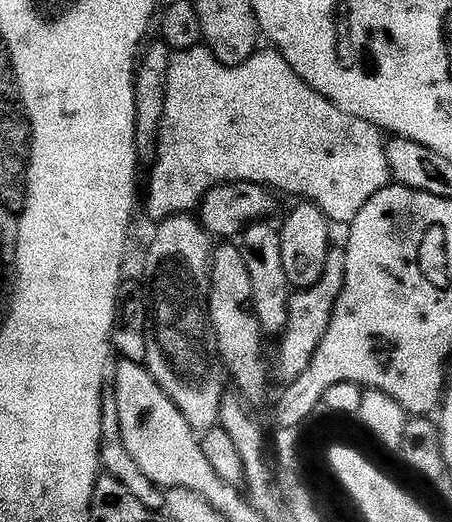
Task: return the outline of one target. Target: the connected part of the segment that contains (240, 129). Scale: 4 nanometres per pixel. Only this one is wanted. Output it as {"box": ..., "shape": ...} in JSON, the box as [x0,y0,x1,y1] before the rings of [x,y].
{"box":[149,46,391,226],"shape":[[[204,46],[187,49],[185,52],[177,52],[169,61],[169,73],[167,74],[167,102],[165,113],[161,123],[161,136],[157,139],[157,161],[151,166],[153,177],[149,180],[149,216],[153,222],[166,220],[169,216],[189,214],[200,205],[201,200],[212,188],[218,188],[221,184],[259,184],[274,193],[286,192],[289,196],[301,196],[302,201],[314,204],[320,212],[334,225],[348,226],[353,219],[379,194],[379,190],[388,188],[391,183],[391,175],[386,152],[386,141],[383,139],[381,129],[339,110],[327,98],[320,96],[315,89],[307,86],[295,70],[284,60],[281,53],[276,50],[258,50],[247,62],[243,62],[238,68],[228,68],[213,57],[213,53]]]}

